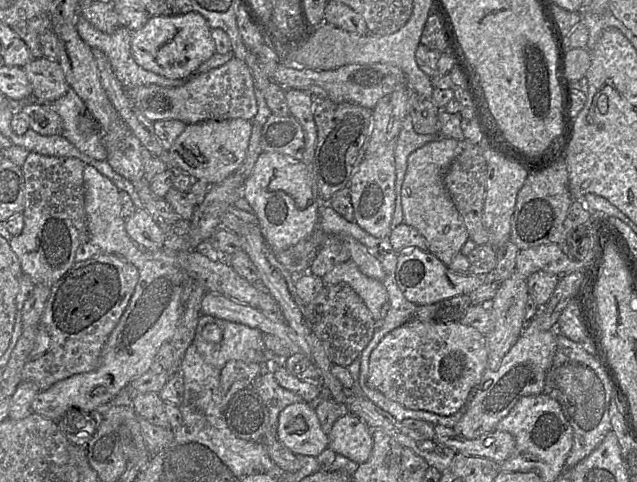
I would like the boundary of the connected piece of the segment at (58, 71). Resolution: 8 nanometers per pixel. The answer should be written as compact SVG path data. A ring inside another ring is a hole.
M33 59L22 67L32 87L34 98L51 103L63 96L70 88L63 70L55 60Z

